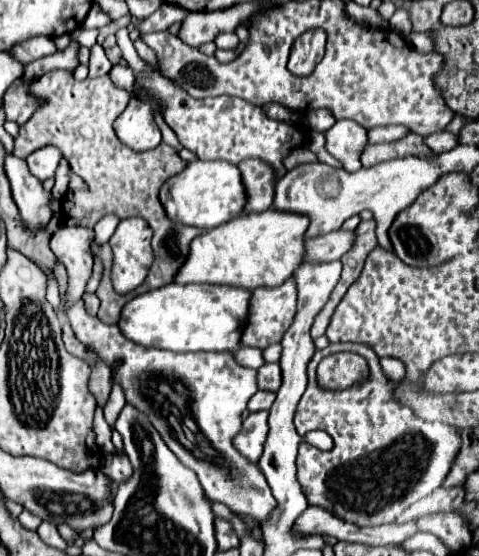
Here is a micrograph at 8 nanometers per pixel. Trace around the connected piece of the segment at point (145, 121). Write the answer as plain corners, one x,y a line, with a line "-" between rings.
131,100
125,112
115,120
115,132
133,150
151,150
159,146
161,132
153,118
153,108
141,100

